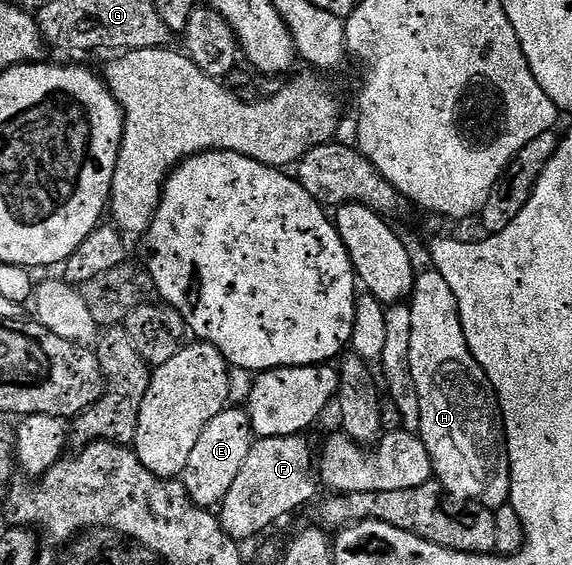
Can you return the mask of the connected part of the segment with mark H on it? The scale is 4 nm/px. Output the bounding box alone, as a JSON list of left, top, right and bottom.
[409,268,511,512]

